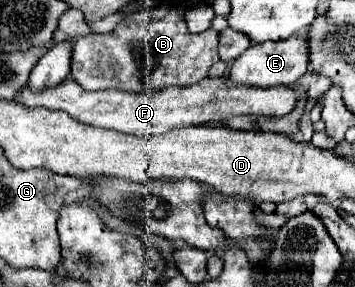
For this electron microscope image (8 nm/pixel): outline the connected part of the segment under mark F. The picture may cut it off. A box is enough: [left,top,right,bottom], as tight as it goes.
[16,79,296,135]

